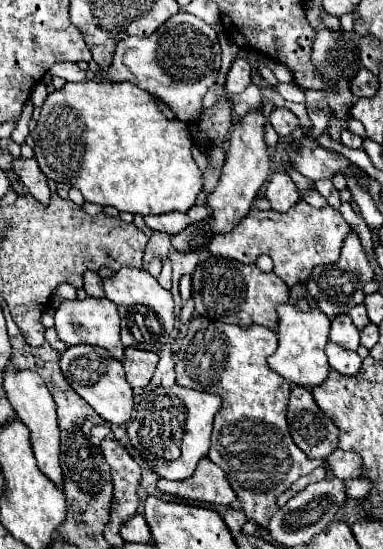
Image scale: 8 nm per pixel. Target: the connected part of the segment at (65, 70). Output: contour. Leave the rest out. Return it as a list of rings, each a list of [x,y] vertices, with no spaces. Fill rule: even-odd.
[[[55,62],[49,70],[51,76],[59,76],[67,82],[81,82],[85,80],[85,72],[75,62]]]

